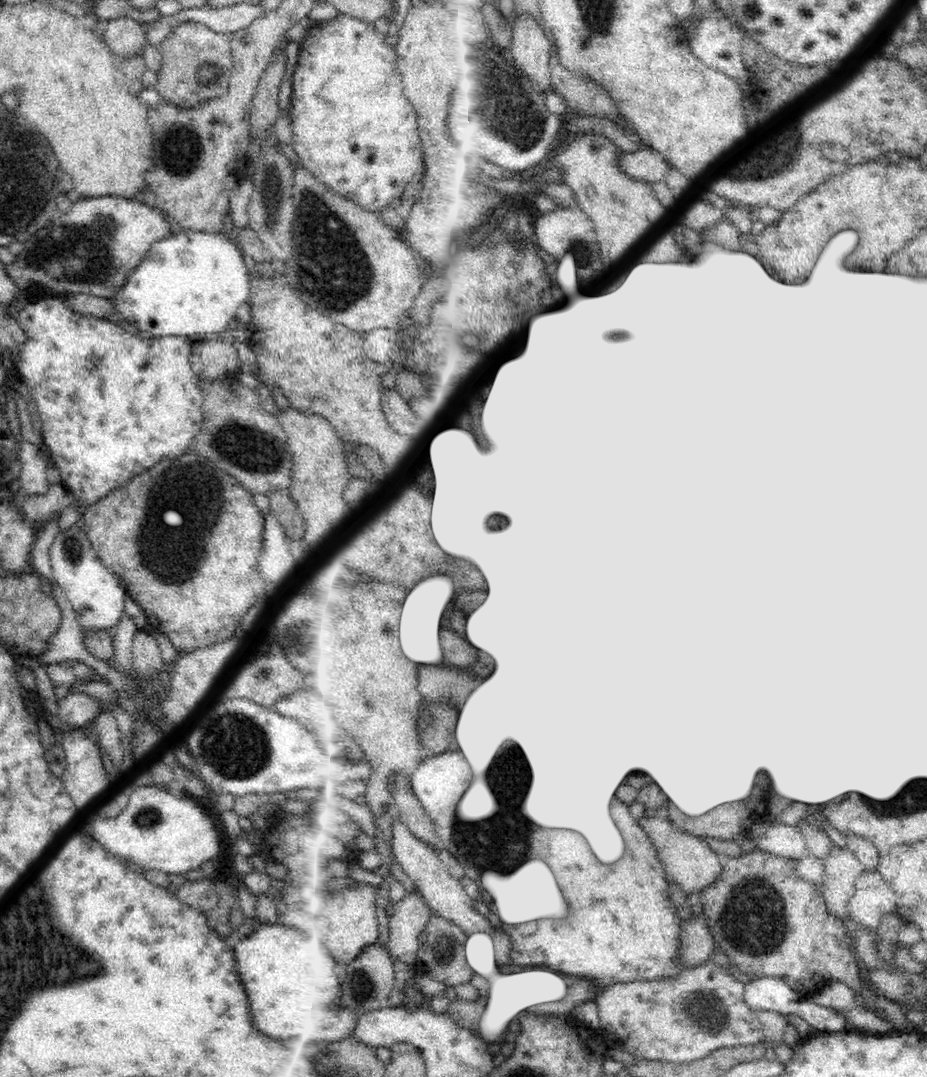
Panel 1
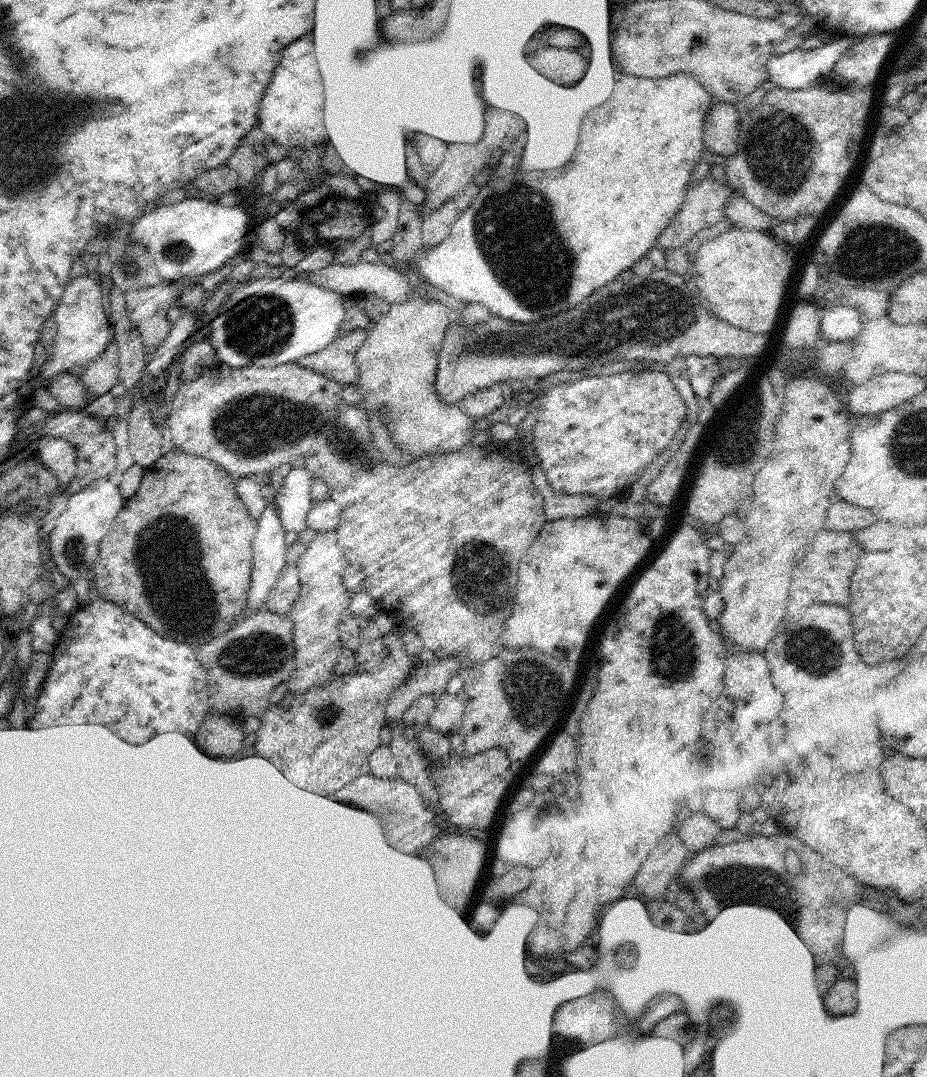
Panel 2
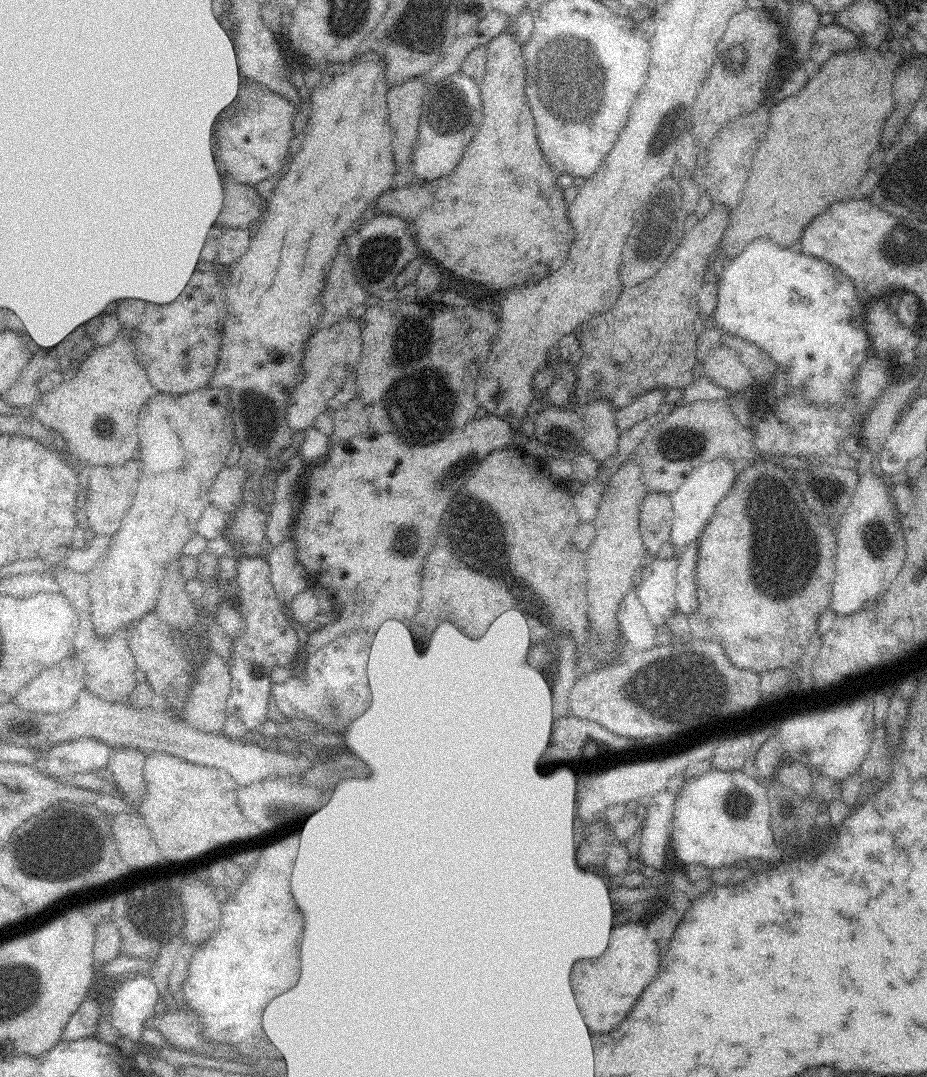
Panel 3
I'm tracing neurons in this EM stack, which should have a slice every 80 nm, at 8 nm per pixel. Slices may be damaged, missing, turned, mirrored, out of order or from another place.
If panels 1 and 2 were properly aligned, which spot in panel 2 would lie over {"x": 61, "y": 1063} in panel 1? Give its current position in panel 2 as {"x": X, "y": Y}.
{"x": 77, "y": 13}

